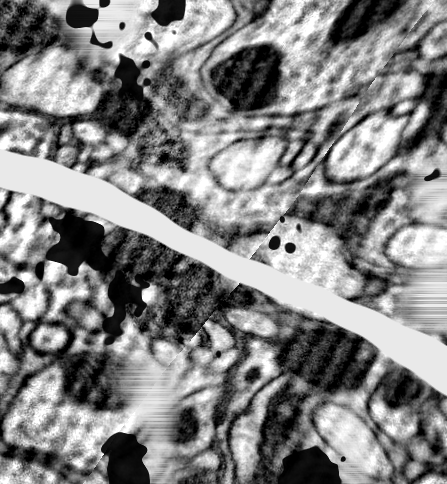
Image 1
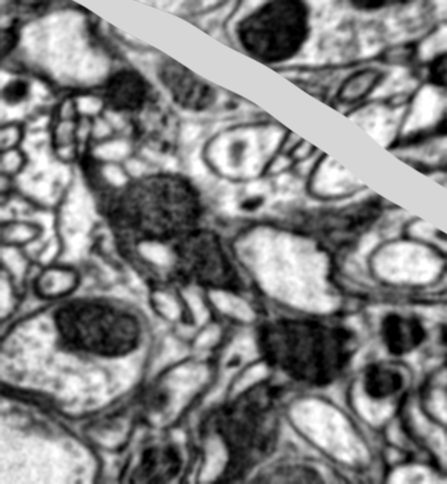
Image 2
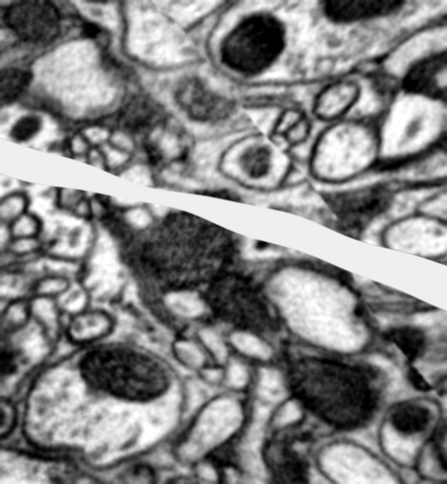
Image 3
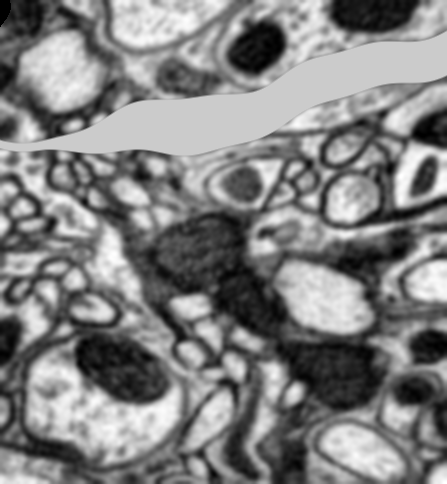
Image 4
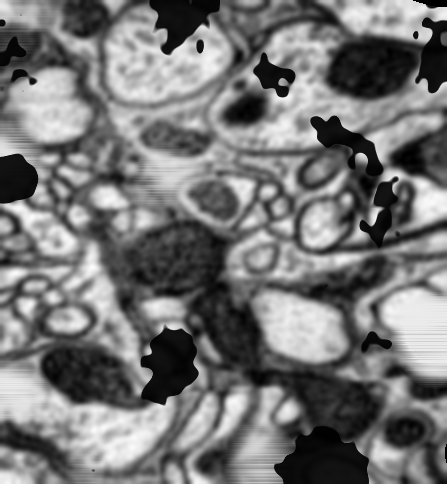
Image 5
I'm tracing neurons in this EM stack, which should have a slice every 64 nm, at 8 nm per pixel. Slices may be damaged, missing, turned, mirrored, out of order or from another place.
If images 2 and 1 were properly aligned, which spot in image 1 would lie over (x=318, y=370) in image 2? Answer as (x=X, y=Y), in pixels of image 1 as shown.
(x=341, y=380)

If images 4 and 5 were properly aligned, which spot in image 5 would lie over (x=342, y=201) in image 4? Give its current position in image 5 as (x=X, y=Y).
(x=314, y=225)

